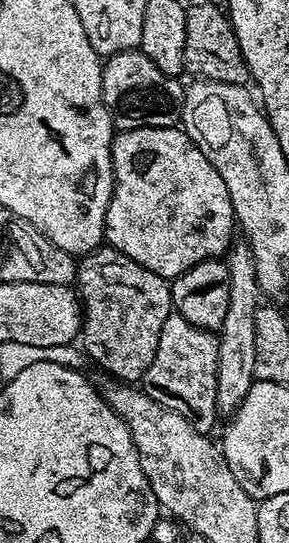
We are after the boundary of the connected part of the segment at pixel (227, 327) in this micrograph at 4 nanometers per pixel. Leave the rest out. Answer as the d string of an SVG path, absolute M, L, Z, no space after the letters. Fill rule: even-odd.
M237 243L227 254L231 279L231 303L227 303L227 316L217 337L219 371L217 372L217 412L221 415L236 413L247 391L255 380L255 311L262 304L263 294L255 275L255 259L248 244Z

